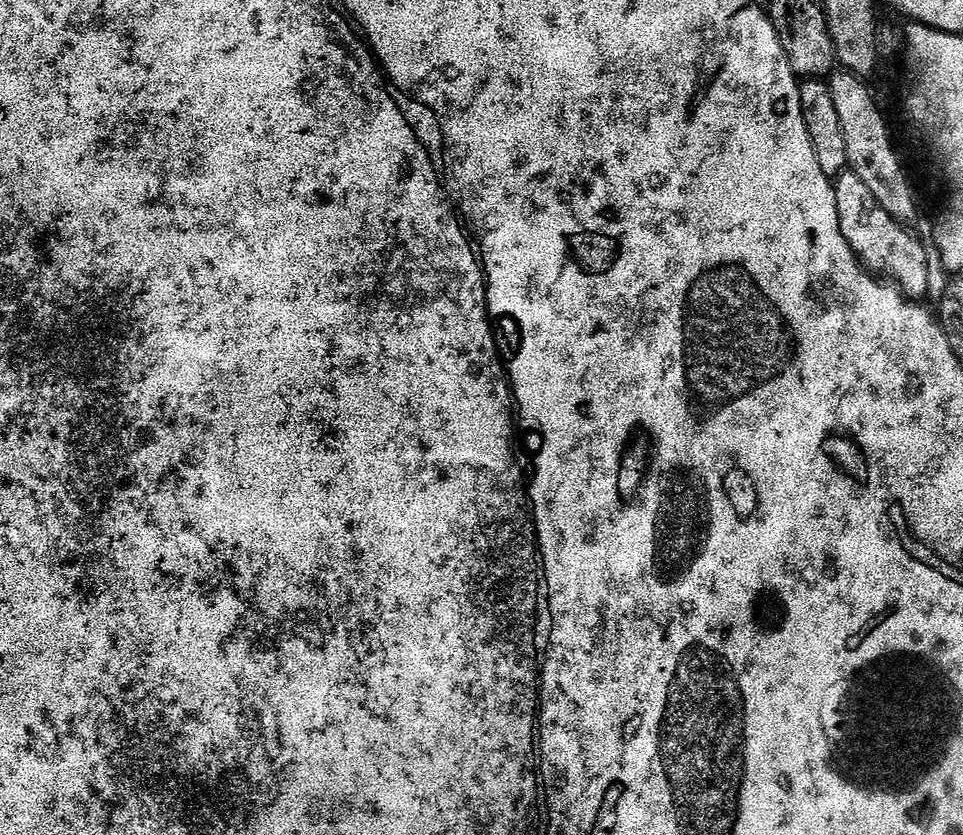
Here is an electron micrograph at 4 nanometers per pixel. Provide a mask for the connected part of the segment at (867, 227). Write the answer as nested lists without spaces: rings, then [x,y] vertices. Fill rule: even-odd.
[[[850,170],[844,171],[835,177],[834,187],[840,229],[857,260],[873,276],[895,285],[907,299],[913,302],[923,301],[923,296],[932,284],[932,276],[928,273],[928,252],[924,249],[923,242],[915,240],[905,225],[886,214],[882,206],[878,206],[878,198],[870,194],[866,182],[862,182],[858,174]]]

